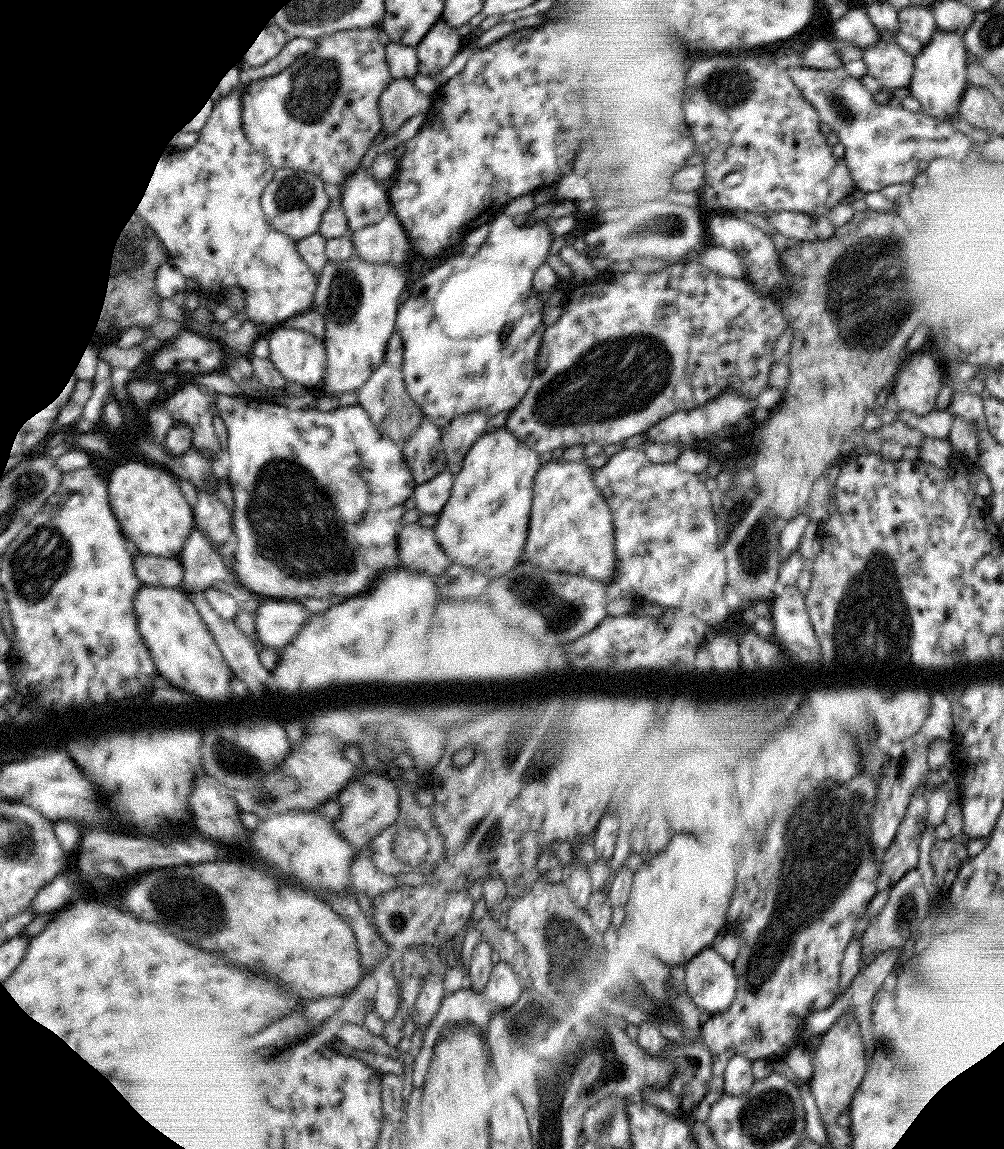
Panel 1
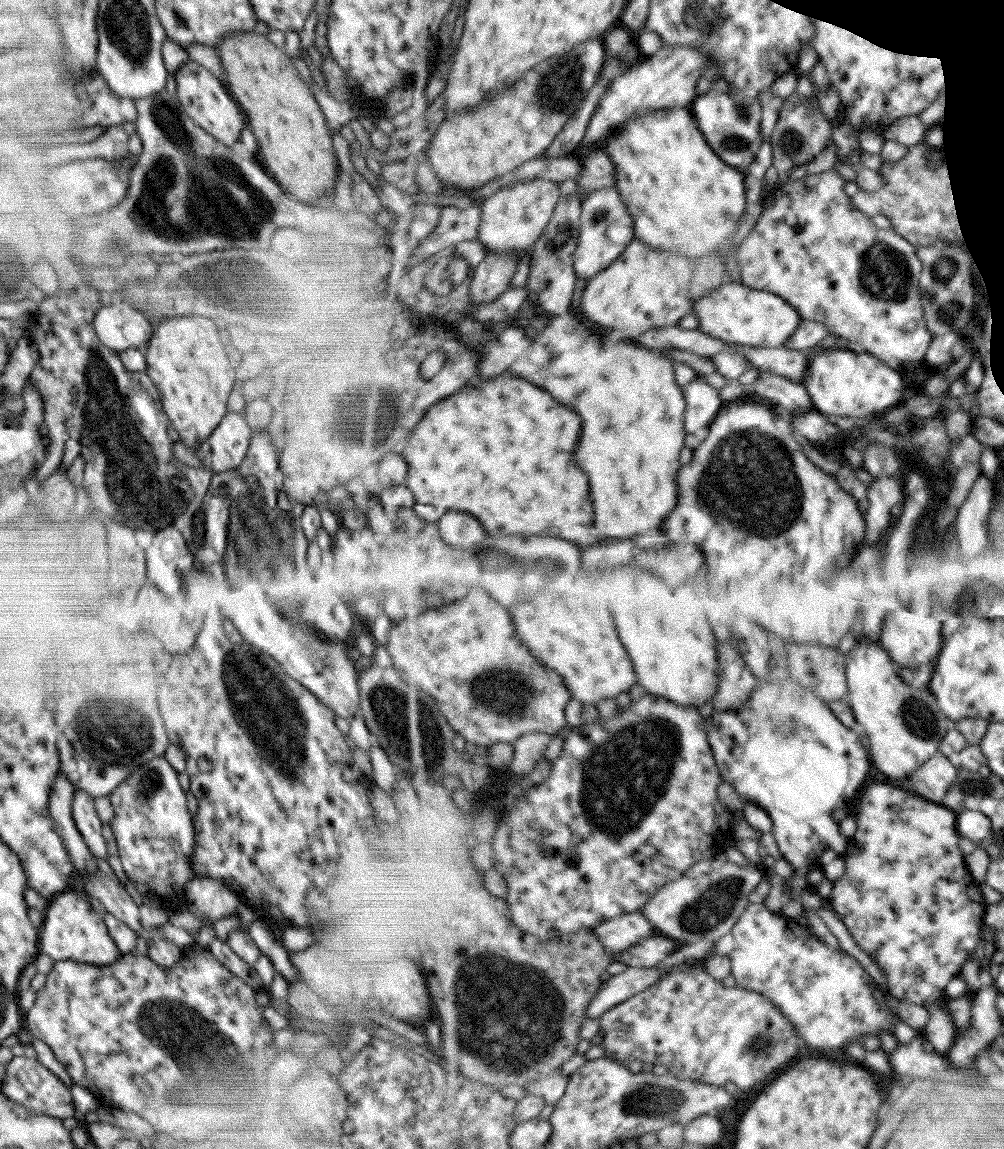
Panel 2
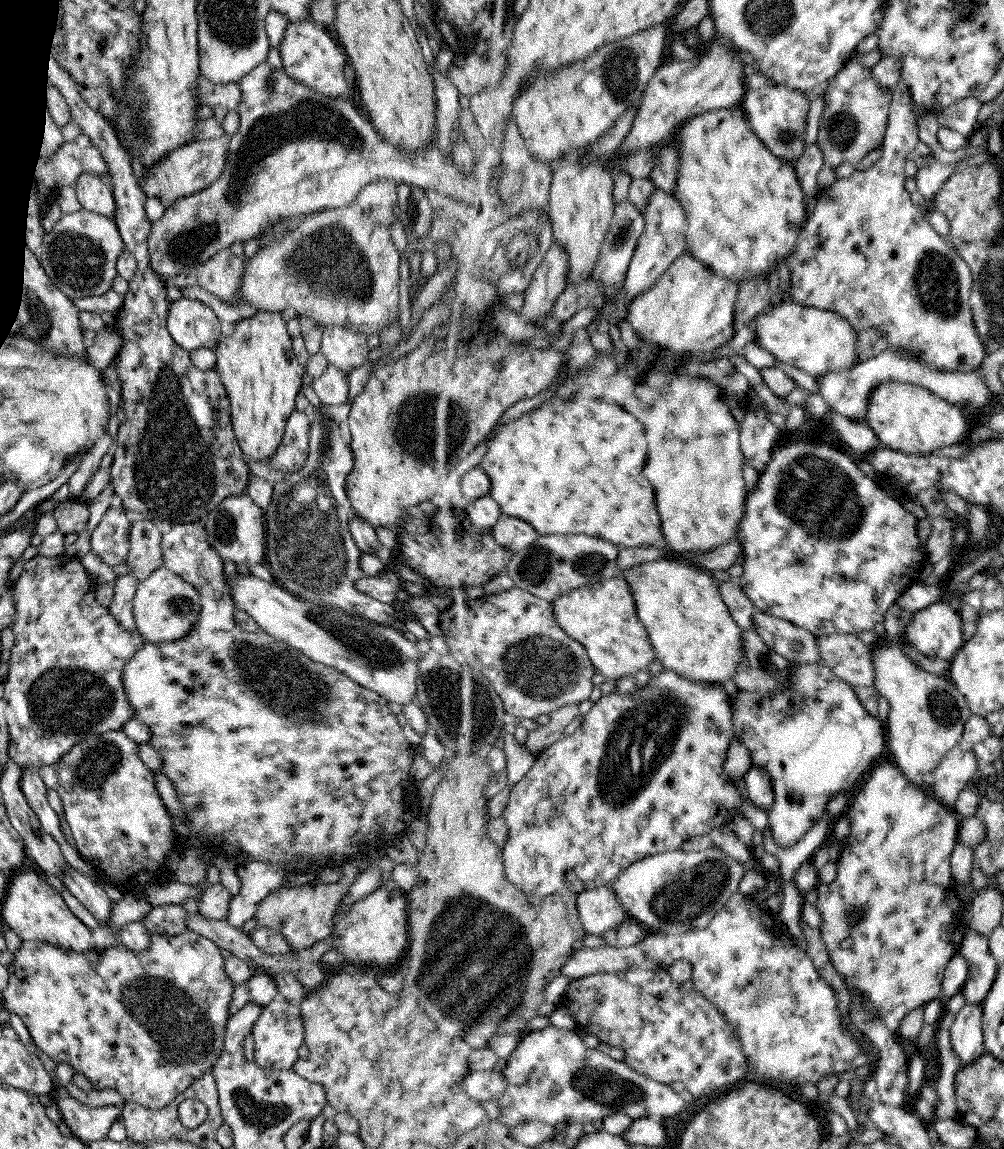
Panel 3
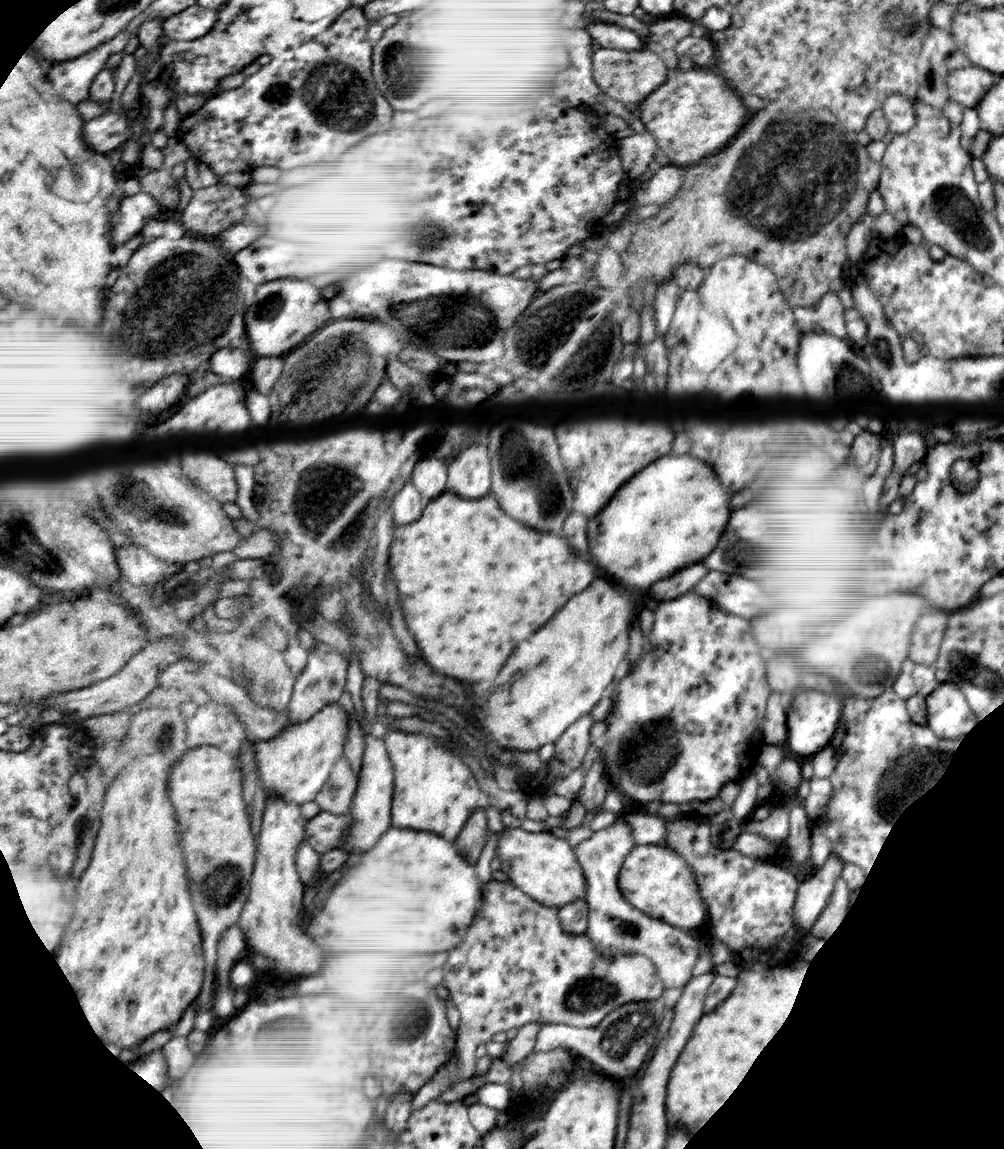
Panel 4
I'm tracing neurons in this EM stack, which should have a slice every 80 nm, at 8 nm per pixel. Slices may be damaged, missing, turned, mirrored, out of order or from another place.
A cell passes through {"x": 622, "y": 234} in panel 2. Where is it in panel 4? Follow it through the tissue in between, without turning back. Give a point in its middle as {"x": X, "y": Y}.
{"x": 372, "y": 808}

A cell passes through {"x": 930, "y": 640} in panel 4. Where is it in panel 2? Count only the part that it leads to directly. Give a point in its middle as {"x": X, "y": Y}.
{"x": 931, "y": 782}

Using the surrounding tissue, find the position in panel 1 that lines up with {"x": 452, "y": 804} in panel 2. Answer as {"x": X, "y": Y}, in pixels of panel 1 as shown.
{"x": 761, "y": 455}

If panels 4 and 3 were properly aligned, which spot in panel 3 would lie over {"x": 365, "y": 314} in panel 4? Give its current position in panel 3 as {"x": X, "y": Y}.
{"x": 292, "y": 592}

